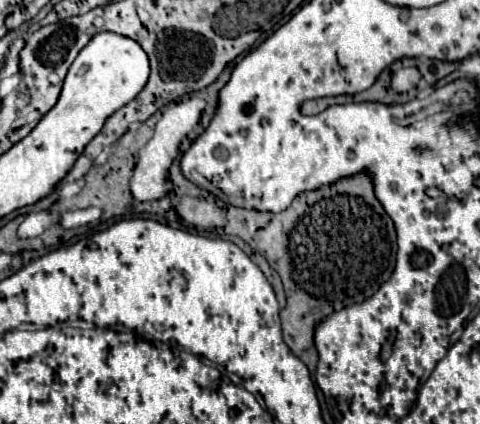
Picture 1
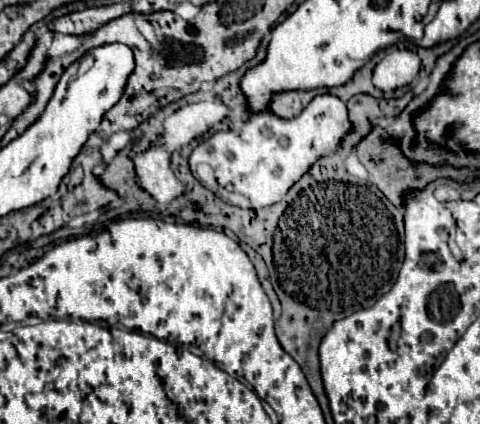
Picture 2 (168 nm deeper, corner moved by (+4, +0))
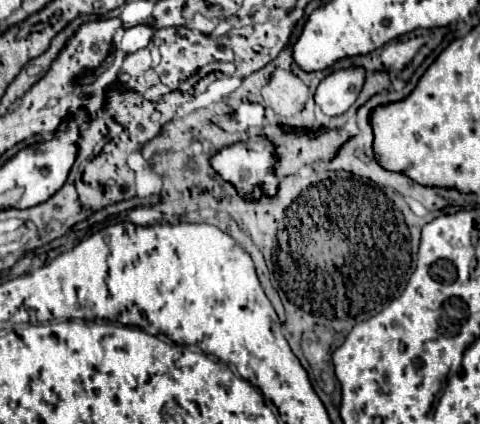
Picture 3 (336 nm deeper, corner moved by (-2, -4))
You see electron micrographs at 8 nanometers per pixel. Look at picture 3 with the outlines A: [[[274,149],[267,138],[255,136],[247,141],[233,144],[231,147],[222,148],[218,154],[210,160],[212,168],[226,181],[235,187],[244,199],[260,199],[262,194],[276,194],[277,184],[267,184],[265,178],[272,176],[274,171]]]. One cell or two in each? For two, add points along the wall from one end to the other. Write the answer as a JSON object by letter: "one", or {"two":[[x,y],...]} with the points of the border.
{"A":"one"}

